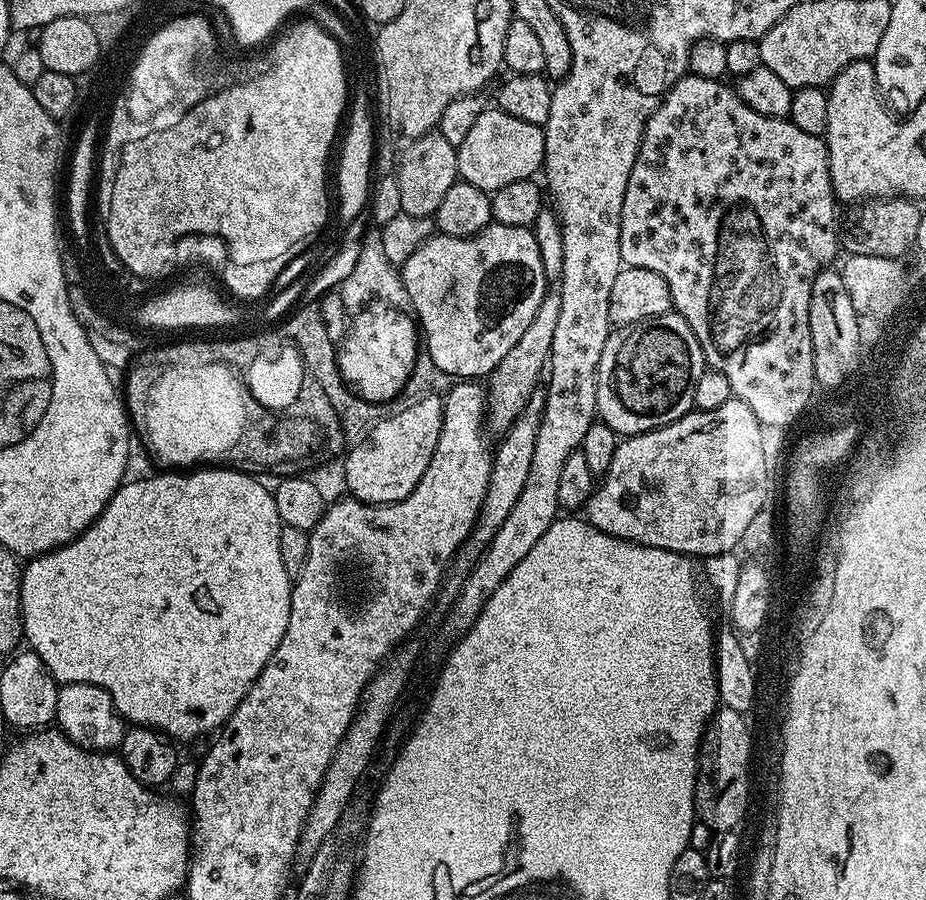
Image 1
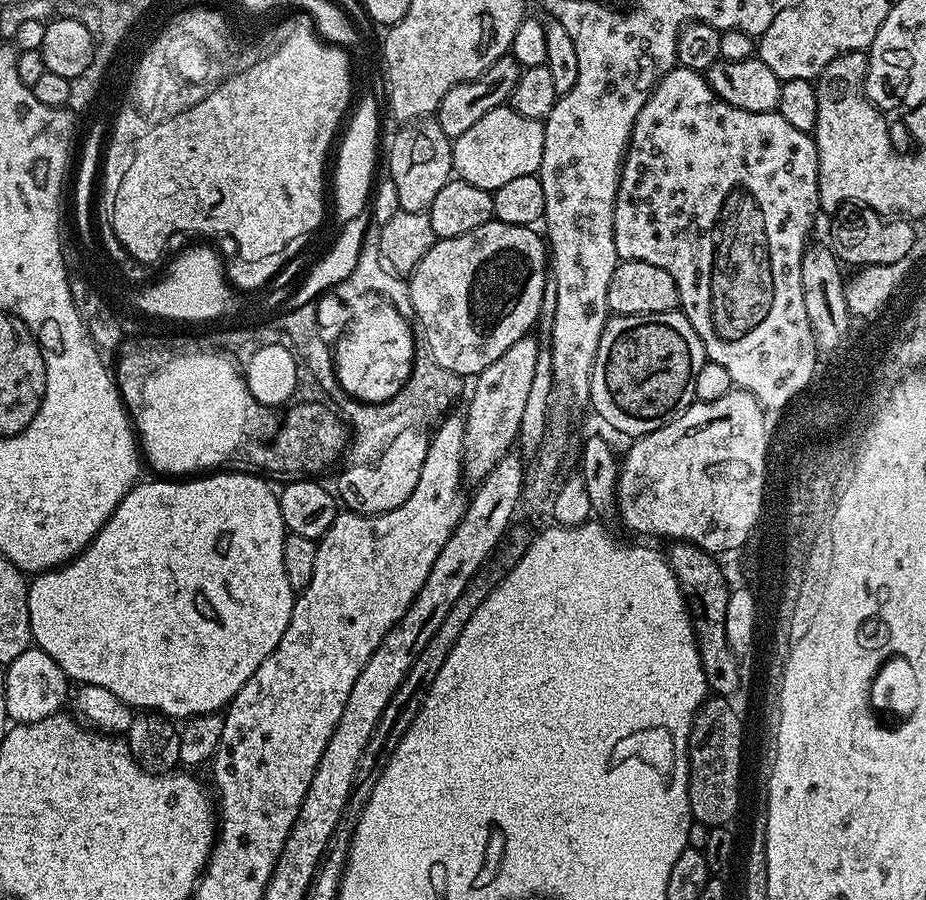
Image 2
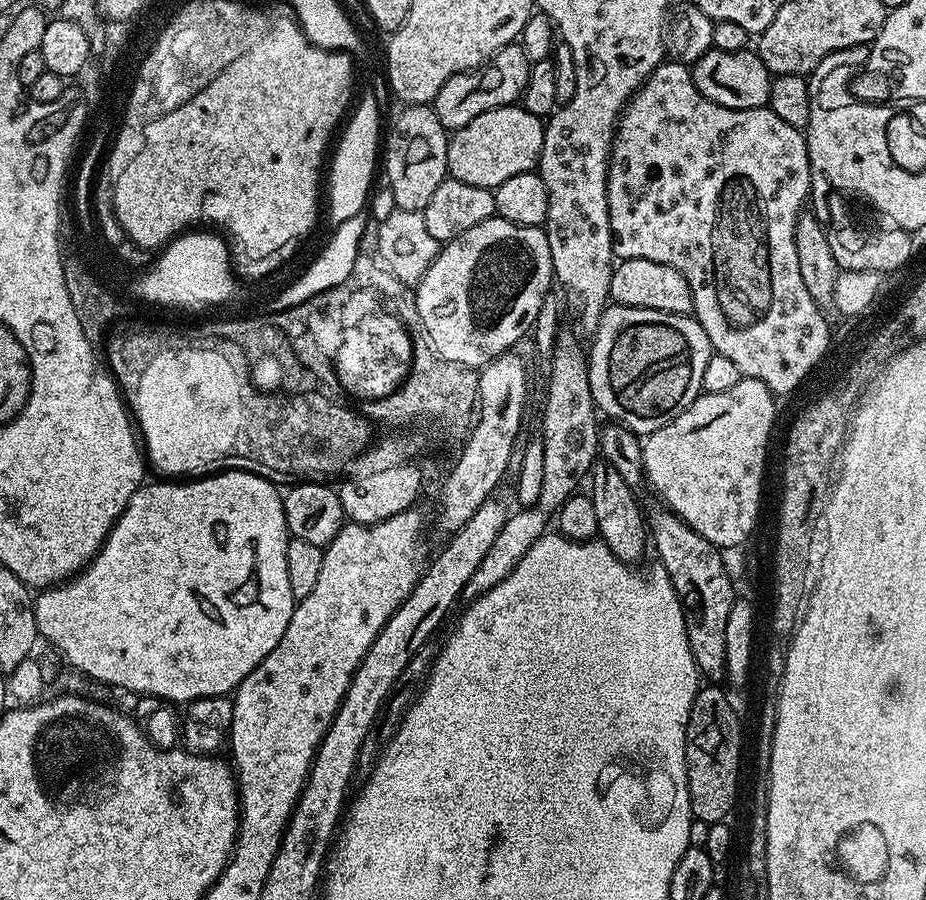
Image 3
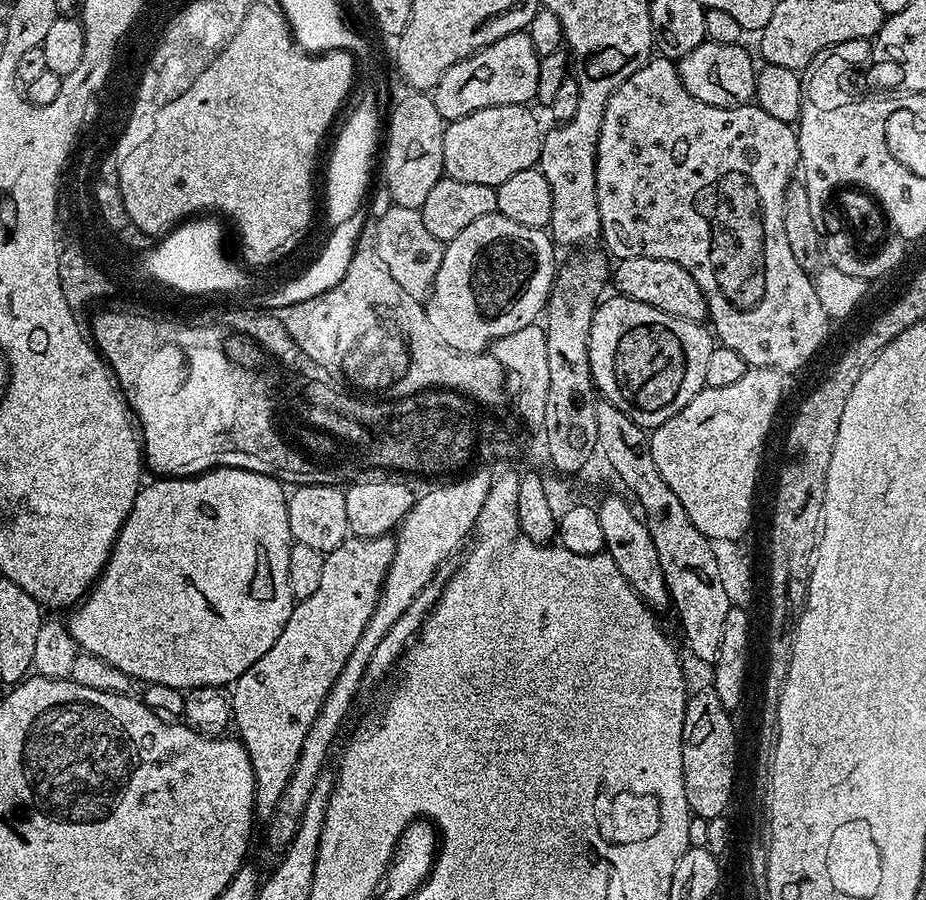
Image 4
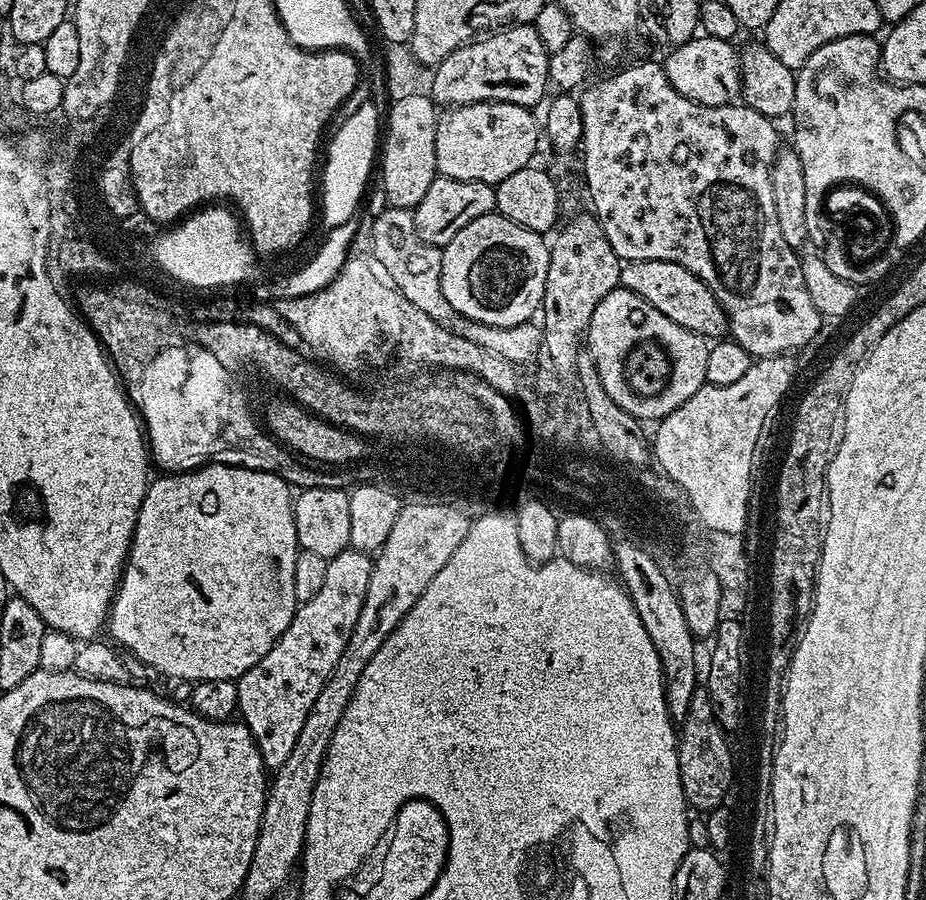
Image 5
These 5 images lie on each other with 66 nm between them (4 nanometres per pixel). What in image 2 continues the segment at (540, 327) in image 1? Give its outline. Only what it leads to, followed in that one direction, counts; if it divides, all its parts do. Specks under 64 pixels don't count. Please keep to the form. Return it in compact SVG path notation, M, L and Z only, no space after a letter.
M529 334L518 338L498 362L490 362L486 370L475 377L472 397L468 400L468 412L464 419L464 474L469 481L483 481L502 458L513 451L517 443L530 381L538 363L539 339Z

